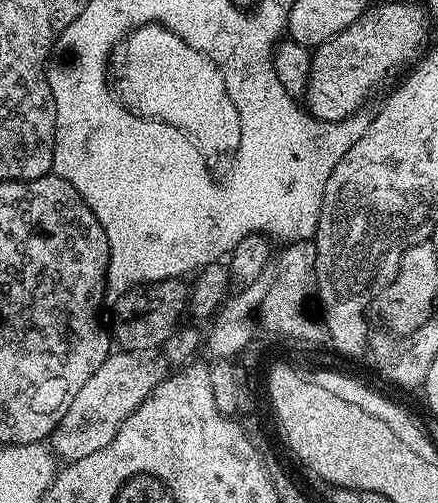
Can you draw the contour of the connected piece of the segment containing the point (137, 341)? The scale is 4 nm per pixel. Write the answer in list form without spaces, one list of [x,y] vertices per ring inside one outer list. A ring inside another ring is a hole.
[[[166,278],[122,295],[115,306],[114,345],[123,352],[155,352],[158,346],[159,349],[166,347],[189,310],[189,286],[185,283],[183,278]]]

